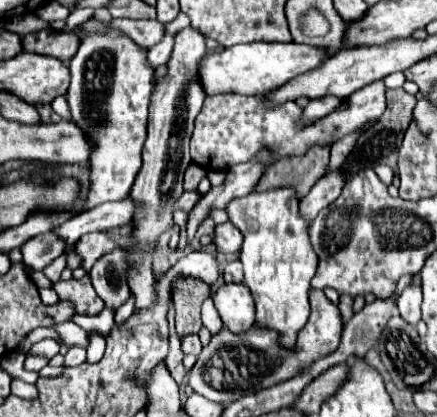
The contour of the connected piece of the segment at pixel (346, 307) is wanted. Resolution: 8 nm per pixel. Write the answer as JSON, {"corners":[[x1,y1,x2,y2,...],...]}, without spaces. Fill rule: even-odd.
{"corners":[[341,296,339,298,339,314,341,314,341,322,345,324,351,316,353,316,353,310,351,310,351,306,353,306,353,300,349,300,349,296]]}

